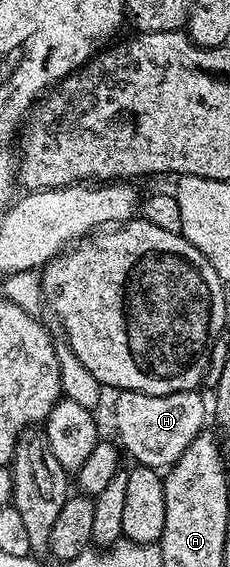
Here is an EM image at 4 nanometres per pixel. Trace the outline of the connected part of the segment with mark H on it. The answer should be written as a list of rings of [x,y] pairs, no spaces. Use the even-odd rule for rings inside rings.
[[[121,391],[113,405],[113,421],[121,436],[119,445],[138,465],[168,470],[187,451],[187,447],[206,428],[207,401],[197,391],[179,391],[175,395],[143,395],[139,391]],[[129,452],[129,453],[128,453]]]

